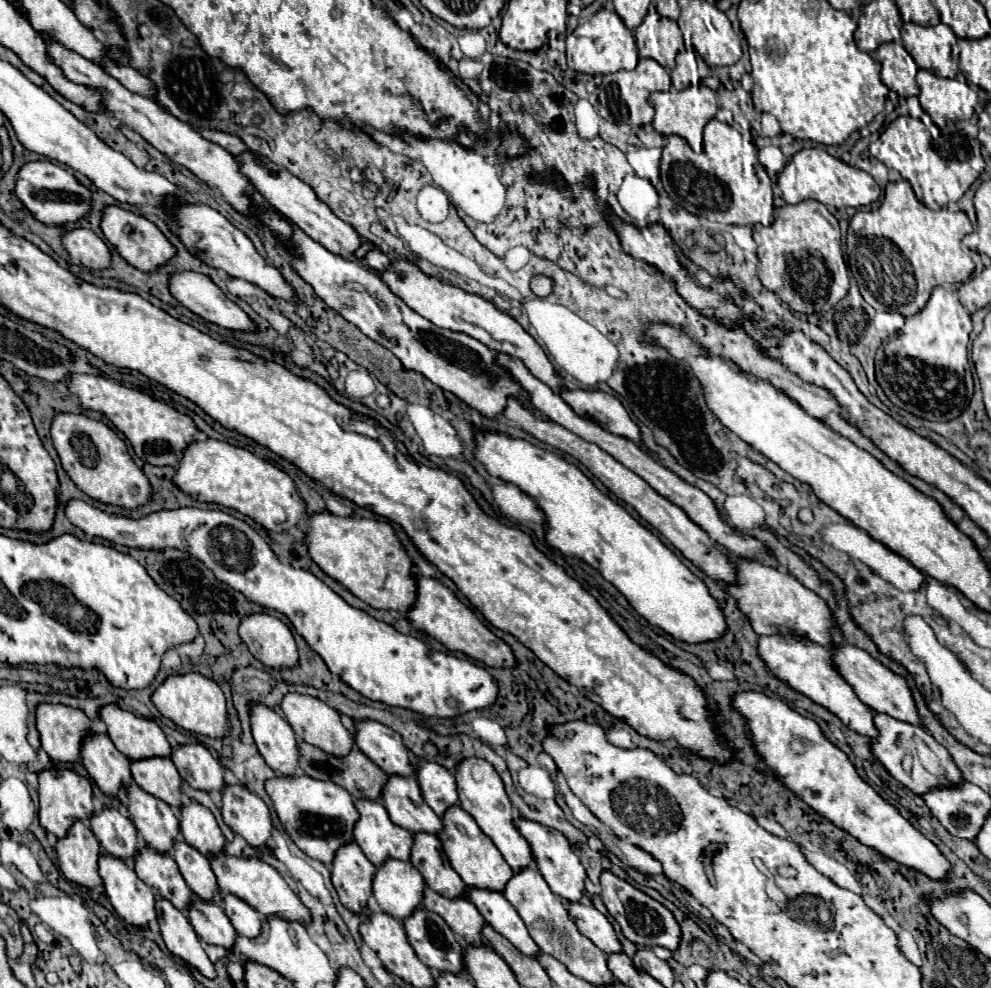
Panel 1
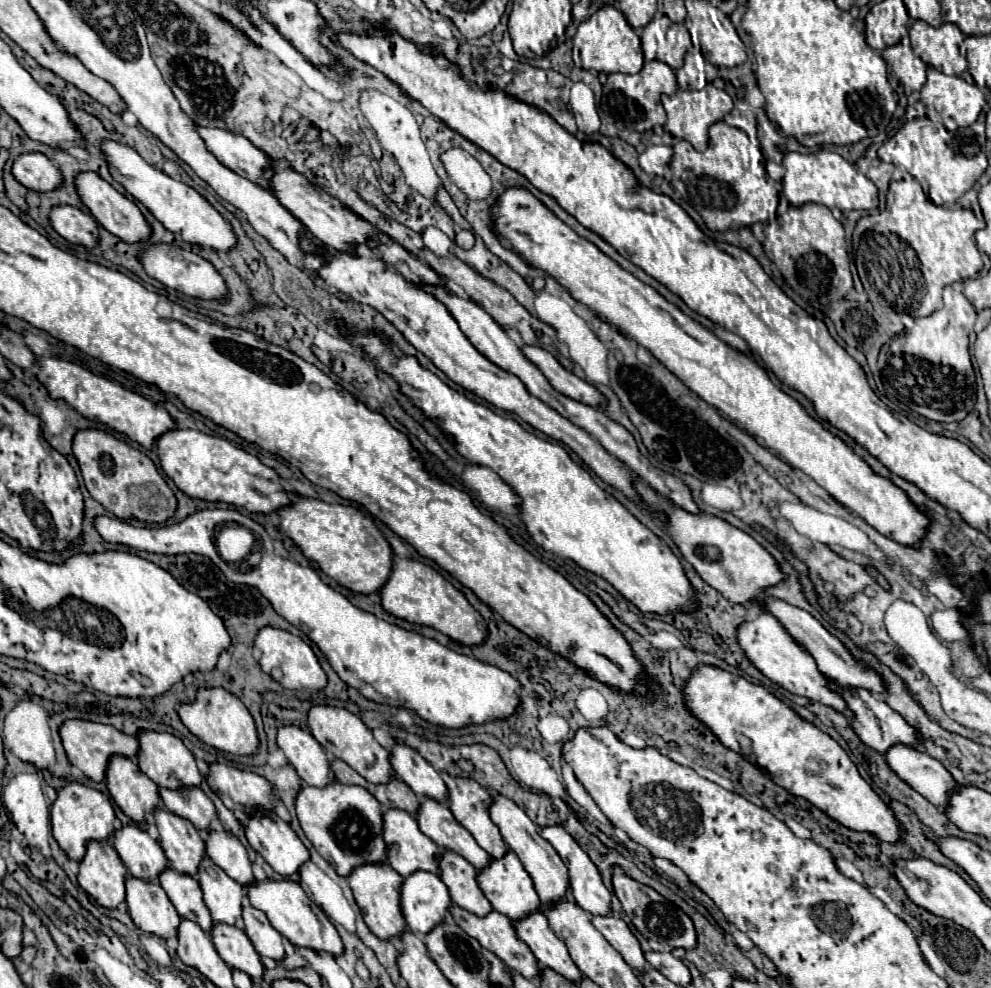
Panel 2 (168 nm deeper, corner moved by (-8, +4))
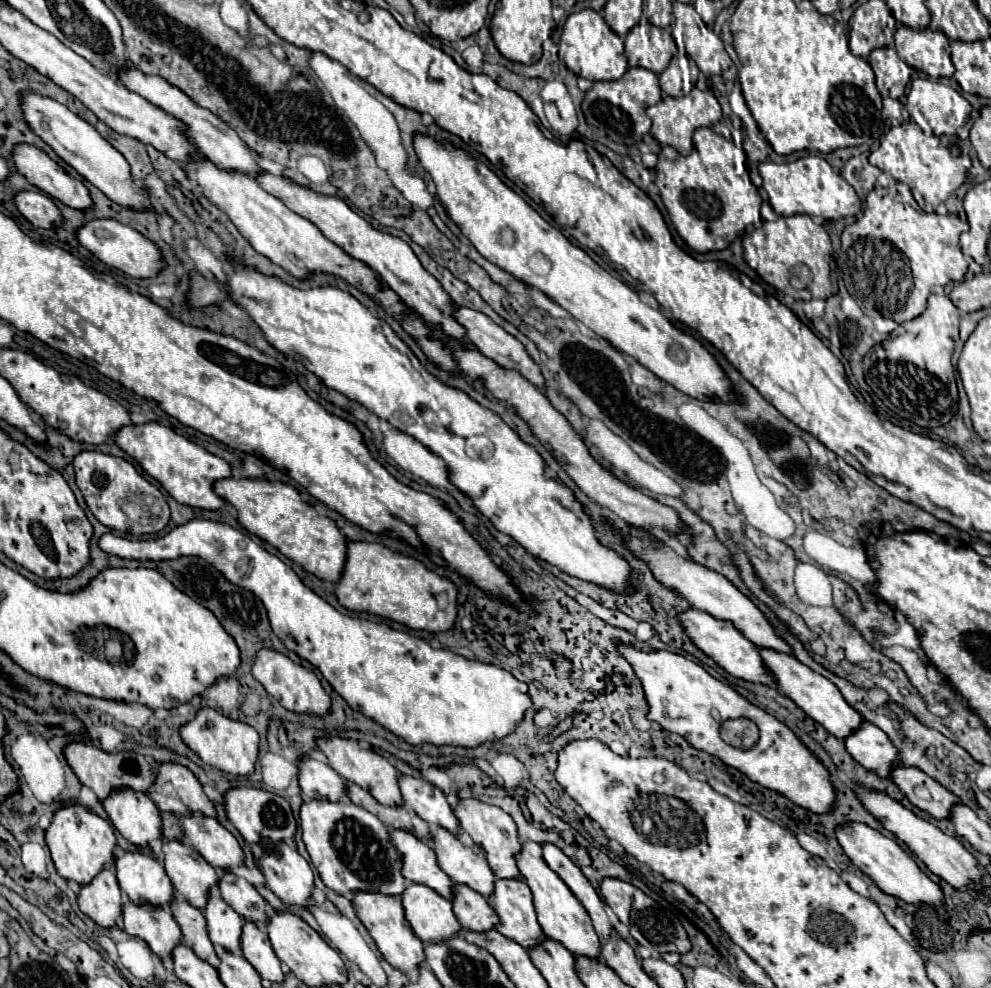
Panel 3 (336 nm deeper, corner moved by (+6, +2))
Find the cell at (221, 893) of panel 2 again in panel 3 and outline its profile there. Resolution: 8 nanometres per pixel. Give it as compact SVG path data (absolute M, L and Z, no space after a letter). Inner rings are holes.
M208 897L208 905L204 907L204 917L208 923L210 941L230 953L240 953L240 935L244 919L222 901L222 897Z

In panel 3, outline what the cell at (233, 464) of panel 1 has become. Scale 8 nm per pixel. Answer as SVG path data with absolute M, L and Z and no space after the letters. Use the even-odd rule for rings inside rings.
M144 423L144 425L126 425L114 433L112 441L128 453L132 459L136 459L142 469L154 477L170 497L174 497L178 503L188 507L200 507L200 509L218 509L224 501L212 491L212 483L218 479L230 477L230 465L208 453L206 449L198 447L196 443L176 435L170 427L164 427L160 423Z

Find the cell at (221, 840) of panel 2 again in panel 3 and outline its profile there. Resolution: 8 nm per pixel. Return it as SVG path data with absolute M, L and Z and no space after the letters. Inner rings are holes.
M234 873L220 875L220 893L222 893L224 901L236 913L240 913L244 919L254 921L258 925L268 921L266 901L262 899L262 895L246 879L242 879Z

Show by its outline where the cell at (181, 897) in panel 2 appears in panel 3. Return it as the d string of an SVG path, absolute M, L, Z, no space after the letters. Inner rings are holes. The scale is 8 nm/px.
M174 899L172 915L184 933L184 945L190 947L196 953L196 957L200 957L202 961L212 961L216 957L216 951L212 941L208 939L204 913L188 905L186 901Z

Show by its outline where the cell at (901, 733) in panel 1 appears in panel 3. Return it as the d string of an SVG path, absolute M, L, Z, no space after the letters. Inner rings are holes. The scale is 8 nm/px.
M760 649L760 657L762 657L762 663L766 665L766 671L774 677L776 689L782 695L786 695L788 699L792 699L808 717L812 717L816 723L820 723L836 739L844 739L854 729L858 729L858 725L862 723L862 715L844 701L838 687L834 683L830 683L826 677L814 673L812 669L802 665L798 659L794 659L792 655L774 653L774 649Z

